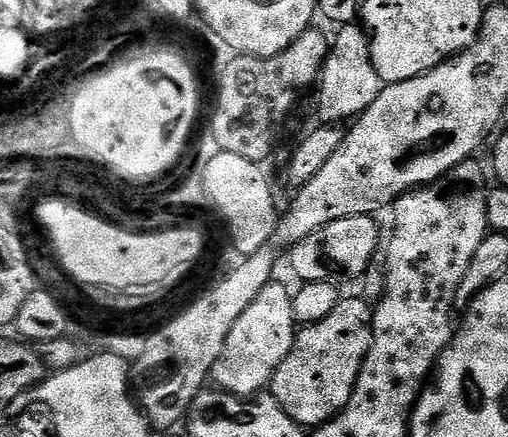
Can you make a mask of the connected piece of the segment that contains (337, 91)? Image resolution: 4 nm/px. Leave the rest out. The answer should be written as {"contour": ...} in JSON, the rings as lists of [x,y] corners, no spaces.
{"contour":[[[357,22],[339,26],[332,35],[330,51],[326,54],[326,62],[322,65],[322,74],[318,76],[318,115],[323,124],[338,125],[347,119],[353,121],[362,115],[376,97],[380,97],[383,89],[382,79],[376,73],[376,65],[372,65],[370,52],[370,36]]]}

